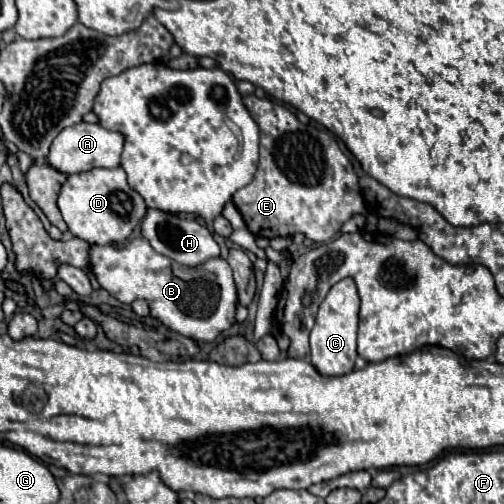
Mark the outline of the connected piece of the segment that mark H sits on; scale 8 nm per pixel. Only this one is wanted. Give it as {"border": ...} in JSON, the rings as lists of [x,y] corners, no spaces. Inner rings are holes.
{"border":[[[158,208],[146,210],[146,216],[142,220],[142,236],[150,242],[150,246],[158,254],[164,254],[164,256],[168,256],[184,266],[198,266],[198,264],[206,262],[208,258],[220,256],[220,246],[214,240],[212,232],[204,224],[200,224],[196,218],[174,216],[170,212],[164,212]]]}

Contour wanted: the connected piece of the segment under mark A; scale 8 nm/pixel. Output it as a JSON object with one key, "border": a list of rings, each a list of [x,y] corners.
{"border":[[[80,122],[80,124],[74,124],[70,128],[64,128],[54,138],[54,142],[50,146],[48,162],[50,162],[50,166],[54,166],[56,170],[60,170],[64,174],[76,174],[76,172],[84,172],[84,170],[90,170],[96,166],[116,168],[116,166],[120,166],[122,146],[124,146],[124,136],[120,132],[106,130],[100,124]]]}

